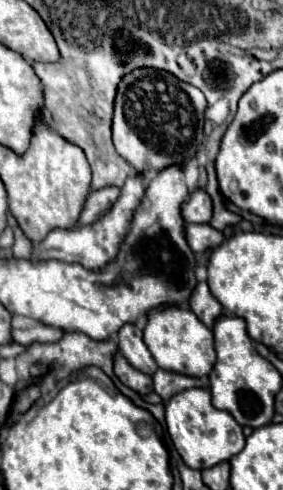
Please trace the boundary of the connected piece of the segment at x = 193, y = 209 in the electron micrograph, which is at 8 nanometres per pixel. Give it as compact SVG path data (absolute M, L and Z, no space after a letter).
M195 190L189 200L181 206L185 222L209 222L211 220L211 198L205 190Z

